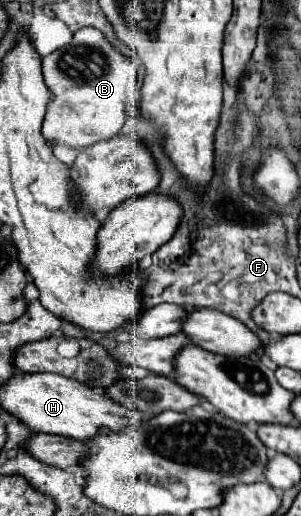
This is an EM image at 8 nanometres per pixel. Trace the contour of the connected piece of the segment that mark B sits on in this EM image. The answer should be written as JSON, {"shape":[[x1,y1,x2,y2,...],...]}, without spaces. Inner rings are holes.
{"shape":[[94,27,76,31,72,41,66,47,62,47,42,59,44,81,52,93,52,99,50,99,50,105,46,111,46,119,44,119,44,127,42,127,44,137,50,143,62,143,66,147,84,149,98,141,106,141,106,139,112,139,114,135,118,135,126,123,126,107,128,107,126,87,130,81,132,67,134,67,134,63,130,61,130,57,120,53,118,49,114,49,110,45,110,41,106,41,102,31,98,31]]}

